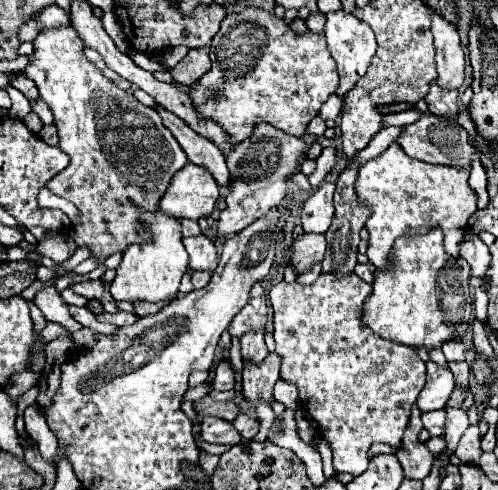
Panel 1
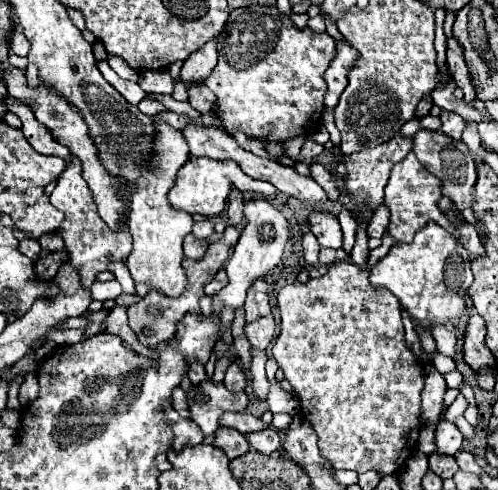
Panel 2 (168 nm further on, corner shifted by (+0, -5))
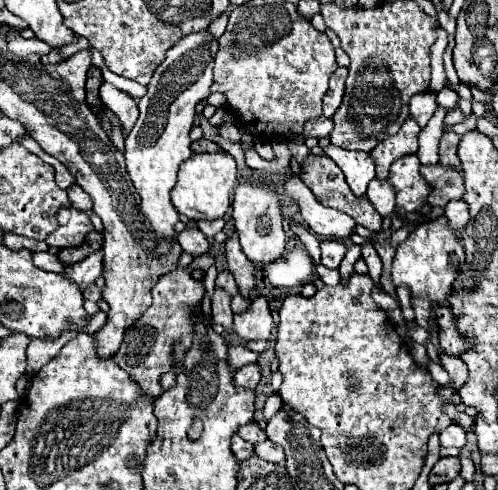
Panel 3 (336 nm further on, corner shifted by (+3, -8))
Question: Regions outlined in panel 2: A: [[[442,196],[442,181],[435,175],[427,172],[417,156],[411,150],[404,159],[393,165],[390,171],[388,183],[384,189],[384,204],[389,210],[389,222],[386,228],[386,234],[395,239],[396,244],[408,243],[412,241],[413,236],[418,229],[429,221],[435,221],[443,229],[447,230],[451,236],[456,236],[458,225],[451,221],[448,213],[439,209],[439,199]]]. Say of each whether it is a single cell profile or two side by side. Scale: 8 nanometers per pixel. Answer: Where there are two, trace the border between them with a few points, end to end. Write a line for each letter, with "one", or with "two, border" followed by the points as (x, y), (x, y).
A: one

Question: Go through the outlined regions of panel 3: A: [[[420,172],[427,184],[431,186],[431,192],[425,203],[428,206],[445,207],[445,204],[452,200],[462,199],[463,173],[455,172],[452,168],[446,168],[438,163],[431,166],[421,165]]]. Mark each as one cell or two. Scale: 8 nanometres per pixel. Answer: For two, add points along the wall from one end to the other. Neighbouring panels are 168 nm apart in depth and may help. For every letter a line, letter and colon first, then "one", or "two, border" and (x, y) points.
A: one

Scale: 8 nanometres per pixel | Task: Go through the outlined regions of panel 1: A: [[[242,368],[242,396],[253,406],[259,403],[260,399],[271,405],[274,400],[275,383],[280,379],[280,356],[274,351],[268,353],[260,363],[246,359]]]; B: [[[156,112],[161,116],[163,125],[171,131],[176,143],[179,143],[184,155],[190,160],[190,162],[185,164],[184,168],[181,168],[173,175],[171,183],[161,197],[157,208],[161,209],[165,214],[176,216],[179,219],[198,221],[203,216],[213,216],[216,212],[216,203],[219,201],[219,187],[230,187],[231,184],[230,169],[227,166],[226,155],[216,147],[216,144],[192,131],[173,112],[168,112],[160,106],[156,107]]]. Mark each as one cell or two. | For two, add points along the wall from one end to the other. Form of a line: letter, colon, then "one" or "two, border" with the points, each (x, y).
A: one
B: two, border (190, 161), (202, 165), (219, 186)

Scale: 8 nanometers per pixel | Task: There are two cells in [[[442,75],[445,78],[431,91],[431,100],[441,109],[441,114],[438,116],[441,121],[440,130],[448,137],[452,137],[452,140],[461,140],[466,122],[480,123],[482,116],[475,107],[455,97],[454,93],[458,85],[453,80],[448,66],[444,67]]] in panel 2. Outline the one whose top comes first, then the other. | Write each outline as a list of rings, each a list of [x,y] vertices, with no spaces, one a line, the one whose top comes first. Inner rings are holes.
[[[448,66],[444,67],[442,75],[445,77],[444,80],[439,81],[430,93],[432,103],[440,109],[446,109],[447,111],[453,111],[461,115],[465,119],[465,122],[474,121],[475,123],[480,123],[482,116],[479,114],[479,111],[467,104],[466,101],[458,100],[458,97],[455,97],[454,93],[458,85],[453,80]]]
[[[441,109],[441,114],[438,116],[441,121],[440,130],[447,134],[448,137],[452,137],[452,140],[461,140],[461,134],[465,129],[465,119],[461,115]]]

